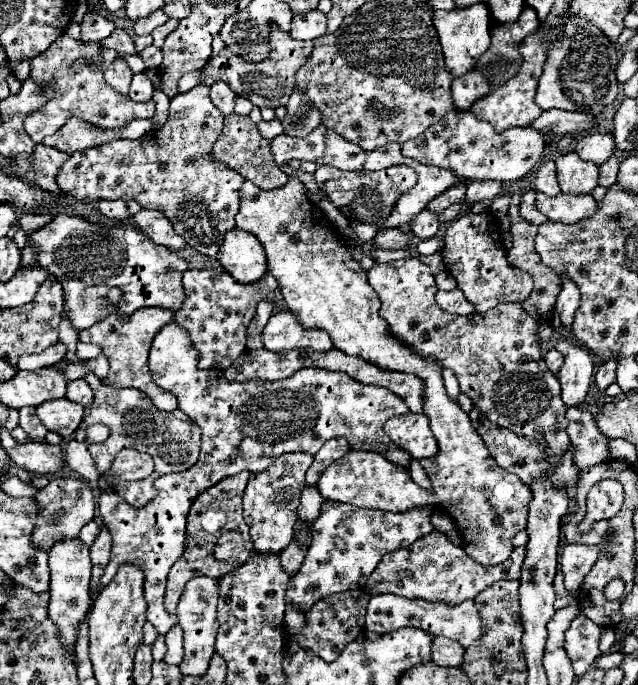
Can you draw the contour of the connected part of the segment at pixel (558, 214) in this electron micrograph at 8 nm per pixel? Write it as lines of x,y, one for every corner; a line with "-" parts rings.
536,192
536,208
540,208
540,212
552,222
572,224
586,216
592,216
598,204
592,196
576,196
562,192
558,196
546,196
542,192

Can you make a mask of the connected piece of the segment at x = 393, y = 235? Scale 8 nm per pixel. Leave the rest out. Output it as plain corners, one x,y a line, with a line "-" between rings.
390,230
390,232
378,232
374,236
374,246
383,250
400,250
409,247
413,234
406,234
402,230

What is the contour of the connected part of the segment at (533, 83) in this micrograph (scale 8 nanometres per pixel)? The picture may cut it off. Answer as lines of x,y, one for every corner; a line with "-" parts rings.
538,30
536,34
530,34
528,38
524,38
524,42
520,44
520,52
524,56
524,62
522,62
518,76
512,78
510,82
506,82
504,86
500,86
498,90
494,90
492,94
484,96
484,100
478,100
472,106
472,114
478,120
492,124
492,128
496,132
504,132
504,130
516,128
516,126
530,126
542,114
542,110
534,102
534,94
536,94
538,78
542,74
542,66
546,62
546,50
550,44
548,38
550,38
550,32
544,32
544,30

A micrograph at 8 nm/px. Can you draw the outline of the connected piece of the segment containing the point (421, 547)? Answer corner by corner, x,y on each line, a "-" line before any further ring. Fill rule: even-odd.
432,532
432,536
424,536
424,540
416,540
410,548
400,548
390,552
380,560
376,572
368,578
366,590
370,594
396,594
404,598
424,598
428,602
446,602
460,604
464,600
474,600
484,588
492,586
498,580
520,580
520,568
526,556
526,548
514,548
512,556
498,566
484,568
476,564
466,552
452,544
446,534

